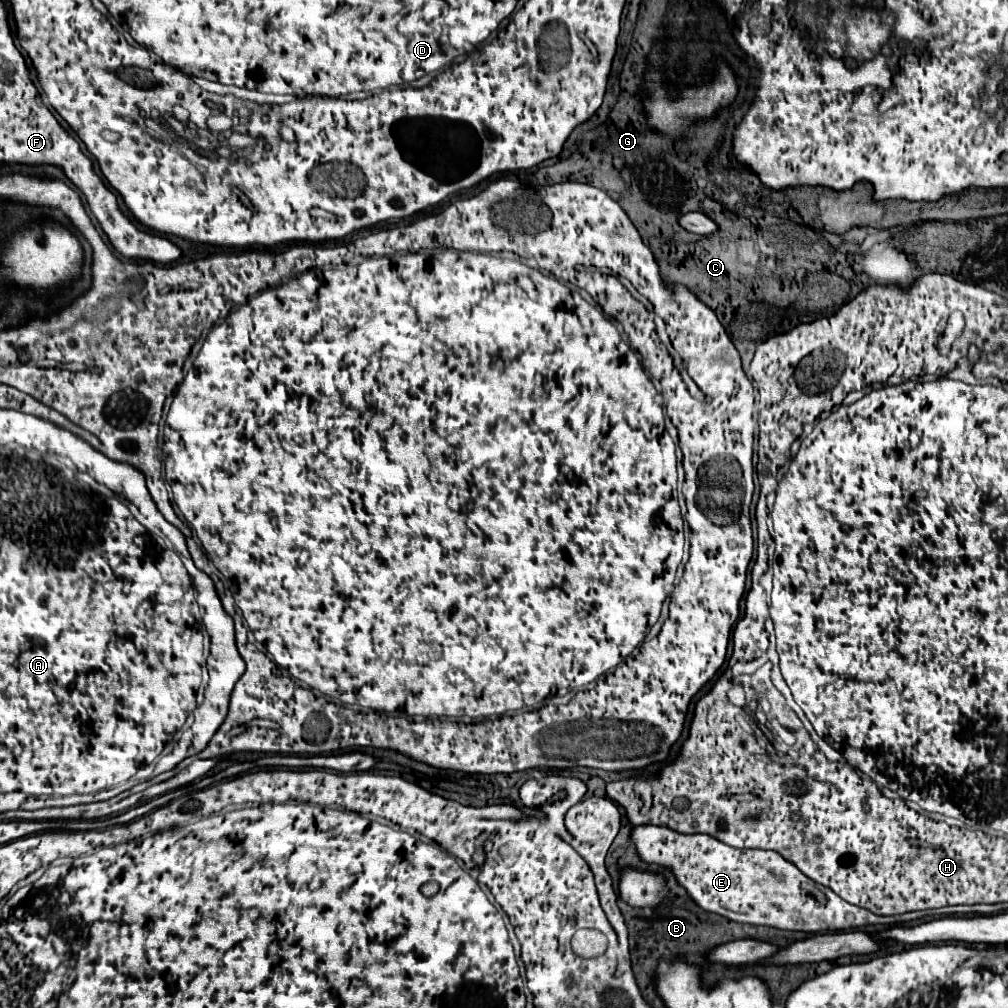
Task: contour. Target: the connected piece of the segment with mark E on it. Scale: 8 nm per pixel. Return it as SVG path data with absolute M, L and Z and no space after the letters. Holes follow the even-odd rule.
M641 824L633 826L629 834L631 844L635 846L635 852L641 862L645 864L657 864L661 868L671 870L677 884L687 890L687 894L695 900L697 906L701 906L707 912L715 912L719 916L725 916L733 922L741 924L761 924L771 926L779 930L795 930L795 932L843 932L853 930L861 926L879 926L879 924L897 924L897 916L877 916L865 908L859 908L855 904L849 904L841 900L835 892L829 888L811 882L795 864L789 864L779 852L769 850L751 850L751 848L733 848L723 844L717 838L705 836L705 834L679 834L665 826L653 826L653 824ZM783 872L783 882L775 882L773 874Z

